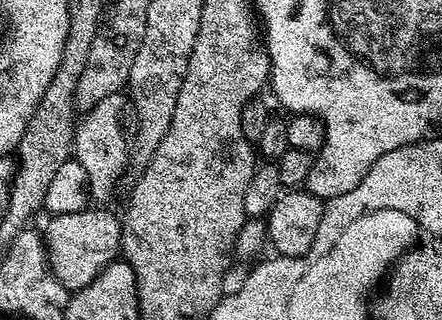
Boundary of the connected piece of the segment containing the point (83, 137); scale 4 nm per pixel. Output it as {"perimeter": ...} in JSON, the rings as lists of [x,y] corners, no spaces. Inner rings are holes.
{"perimeter":[[[125,93],[108,96],[108,100],[100,100],[91,110],[81,115],[74,128],[73,157],[84,168],[86,185],[90,187],[90,198],[102,204],[105,198],[114,194],[122,173],[128,170],[131,143],[128,141],[128,122],[122,117],[128,114],[128,98]]]}

